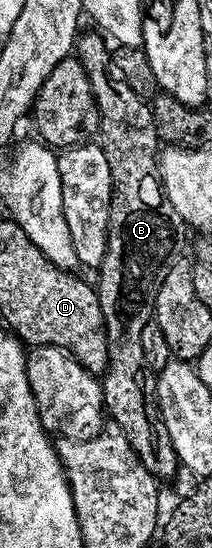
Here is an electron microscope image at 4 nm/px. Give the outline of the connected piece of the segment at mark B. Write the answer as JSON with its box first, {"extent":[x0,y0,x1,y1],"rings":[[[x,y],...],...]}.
{"extent":[76,33,188,480],"rings":[[[83,33],[77,39],[76,57],[88,76],[102,115],[100,145],[108,160],[108,172],[112,172],[106,251],[96,281],[108,340],[108,368],[100,378],[102,404],[109,421],[111,418],[111,423],[132,444],[140,464],[148,468],[155,480],[163,480],[180,470],[180,463],[176,448],[172,448],[172,436],[168,436],[158,411],[156,378],[146,366],[140,332],[154,318],[160,284],[164,284],[168,268],[179,257],[178,242],[185,240],[188,227],[167,200],[158,177],[160,139],[151,103],[128,88],[114,66],[107,39],[101,33],[93,33]]]}

